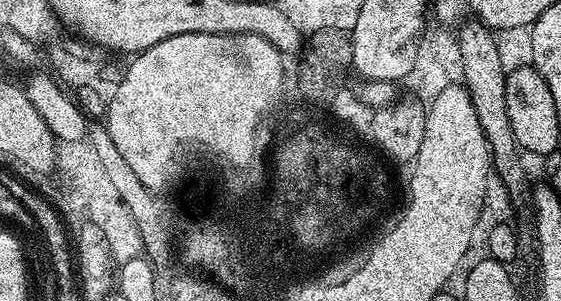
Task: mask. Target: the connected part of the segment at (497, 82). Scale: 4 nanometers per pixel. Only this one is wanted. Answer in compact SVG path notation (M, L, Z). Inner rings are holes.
M479 21L471 22L458 31L457 38L459 52L462 53L462 86L468 91L474 113L478 113L478 125L482 125L482 133L491 151L492 169L504 183L509 196L517 201L523 197L528 183L524 180L524 163L520 160L522 155L516 146L514 129L510 129L510 117L506 117L506 72L498 57L498 45L492 28L485 27Z

